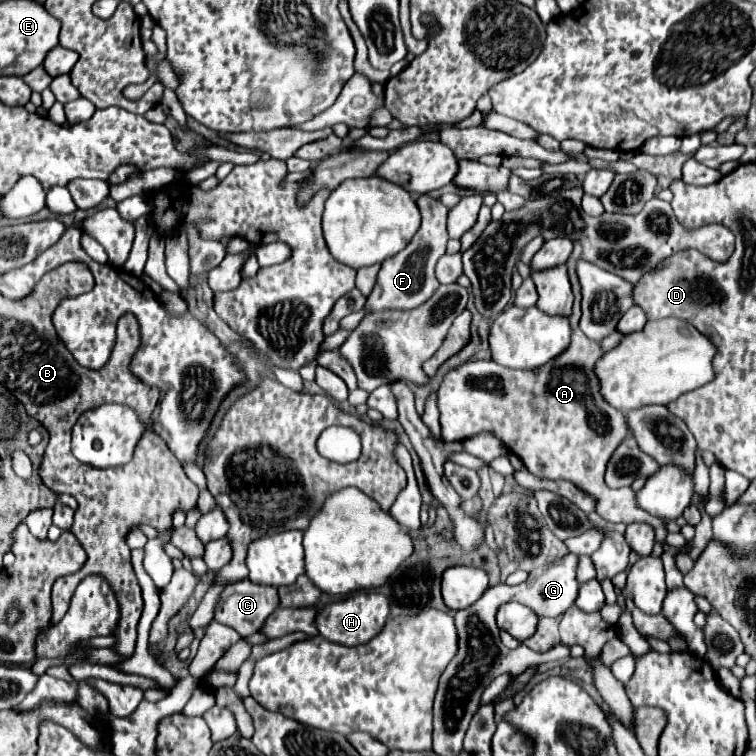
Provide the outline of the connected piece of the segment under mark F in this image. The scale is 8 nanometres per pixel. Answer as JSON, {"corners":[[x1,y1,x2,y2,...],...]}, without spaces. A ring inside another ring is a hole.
{"corners":[[423,194,417,198,417,206,421,210,421,228,417,230,417,234,413,236,413,240,395,256,387,258,381,264,375,288,371,290,371,294,367,296,367,302,361,310,351,312,349,316,345,316,339,324,341,330,355,330,357,324,363,320,363,316,367,316,369,312,377,312,377,310,413,310,417,306,421,306,423,302,427,302,431,298,431,294,439,288,439,282,435,278,435,264,437,260,445,254,447,248,447,208]]}

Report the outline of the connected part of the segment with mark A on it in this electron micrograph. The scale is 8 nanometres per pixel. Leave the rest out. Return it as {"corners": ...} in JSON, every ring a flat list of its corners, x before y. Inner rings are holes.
{"corners":[[575,330,571,334,569,348,563,354,559,354,551,362,547,362,541,368,531,370,531,372,503,368,503,366,495,364,493,360,477,360,477,362,467,362,463,366,459,366,459,368,445,374,441,388,437,392,437,404,439,404,439,412,441,412,441,434,447,442,457,442,457,440,471,438,473,434,479,434,483,430,489,430,507,446,509,452,517,454,521,458,521,462,527,466,527,470,531,470,531,474,535,474,537,478,571,480,575,486,579,486,589,496,593,496,597,500,597,514,603,520,613,522,613,524,617,524,617,522,623,522,623,524,645,522,645,524,653,526,655,540,657,540,657,544,663,546,661,560,665,566,667,588,669,590,685,588,683,576,675,566,675,556,679,552,687,552,689,546,681,546,681,548,669,546,665,542,667,522,641,510,635,504,633,490,611,490,603,482,605,466,607,466,611,454,617,450,617,446,619,446,619,442,623,442,623,438,631,436,631,430,627,430,625,414,611,408,603,400,603,396,599,394,599,382,597,382,597,376,593,376,593,366,601,354,603,352,601,352,597,342,589,340,581,330]]}

